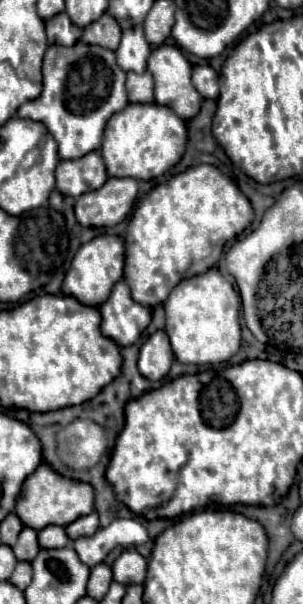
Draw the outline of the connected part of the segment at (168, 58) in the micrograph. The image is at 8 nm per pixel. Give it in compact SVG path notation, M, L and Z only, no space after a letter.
M167 44L157 46L147 60L147 70L155 78L155 102L157 104L169 106L175 114L181 114L183 120L191 120L199 112L203 98L193 88L193 84L191 84L191 64L177 46L167 46Z

